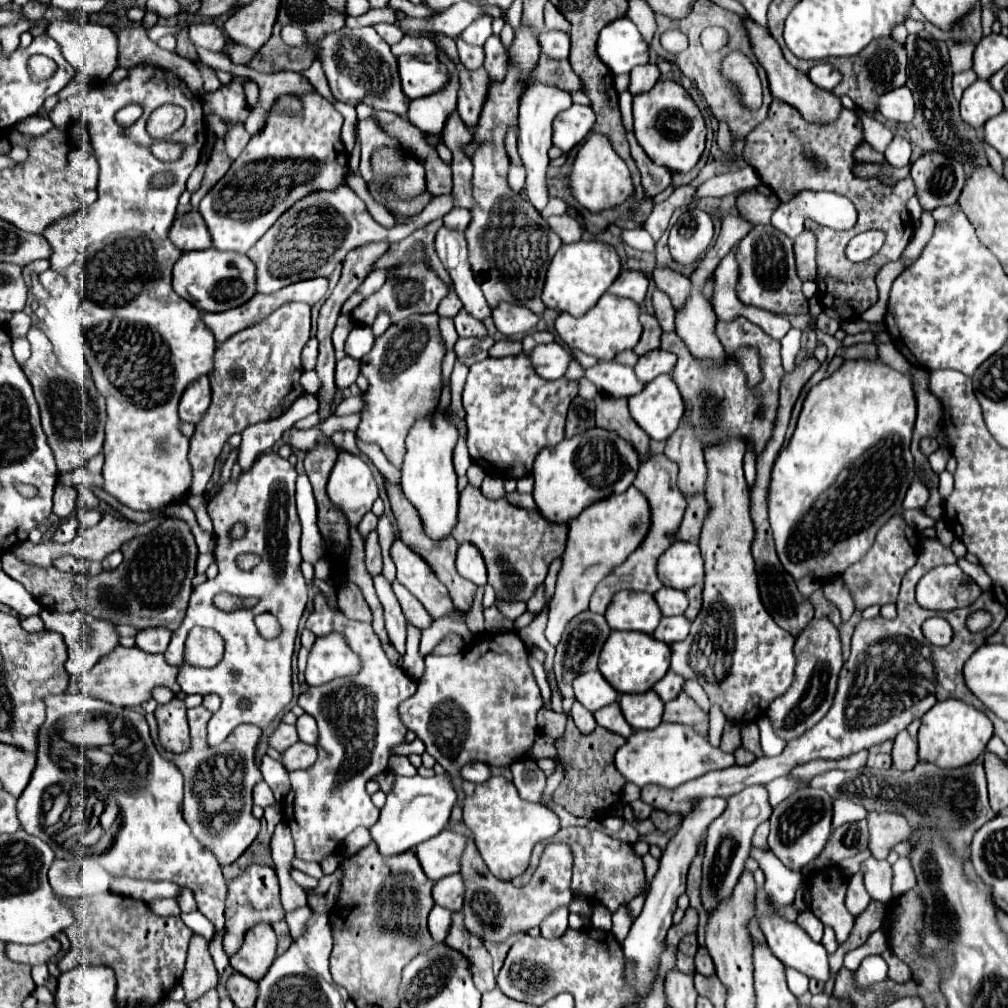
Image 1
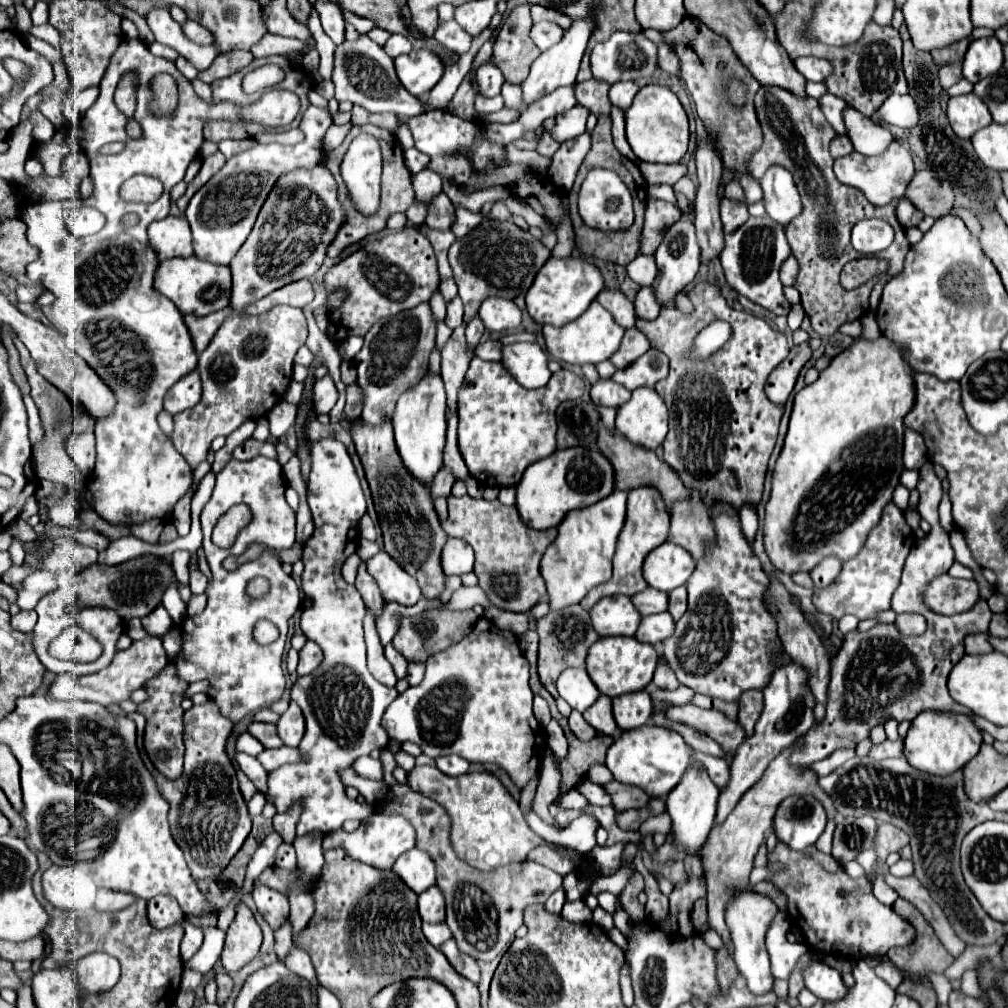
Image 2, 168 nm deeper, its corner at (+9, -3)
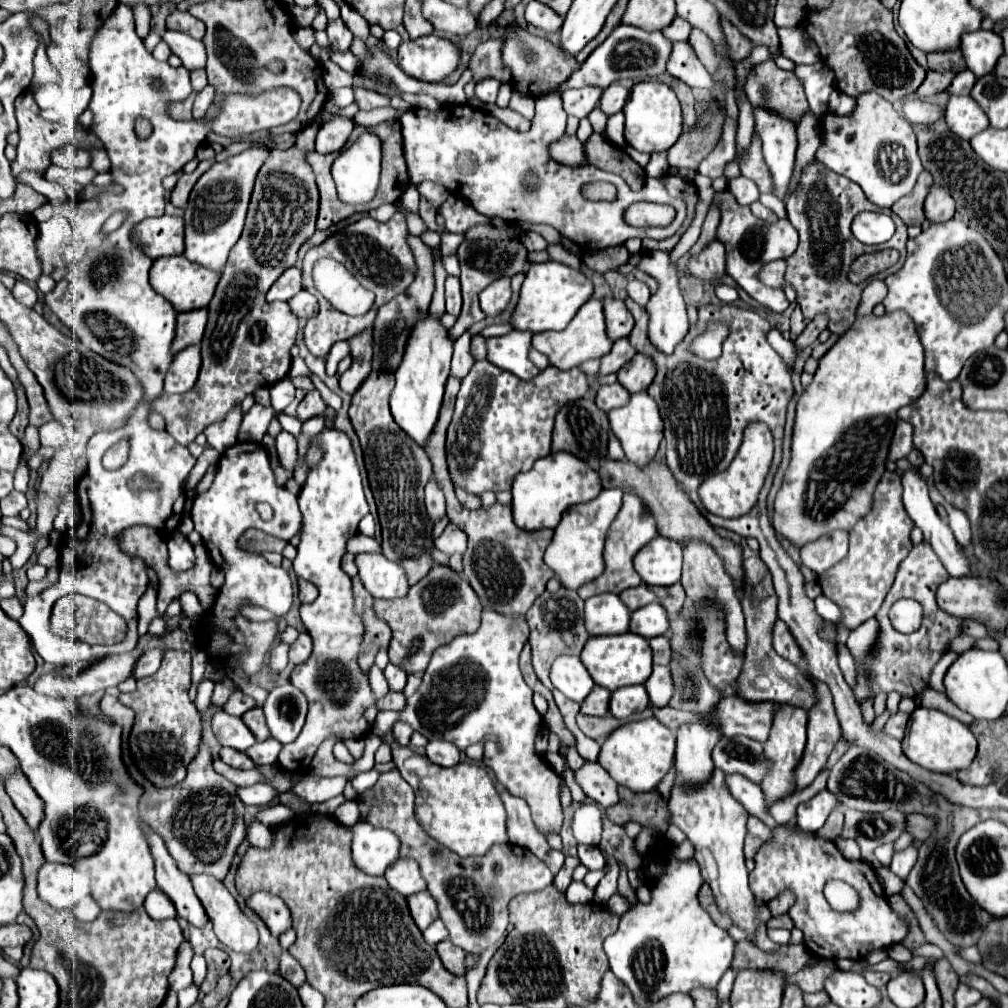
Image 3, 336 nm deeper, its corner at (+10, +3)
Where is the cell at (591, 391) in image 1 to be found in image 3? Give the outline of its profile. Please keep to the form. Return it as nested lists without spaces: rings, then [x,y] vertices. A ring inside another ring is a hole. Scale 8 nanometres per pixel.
[[[611,431],[609,432],[608,455],[614,460],[621,460],[625,457],[620,442]]]

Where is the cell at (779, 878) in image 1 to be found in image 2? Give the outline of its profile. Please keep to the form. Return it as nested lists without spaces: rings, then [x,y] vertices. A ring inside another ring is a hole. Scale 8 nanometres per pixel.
[[[777,912],[767,930],[767,950],[771,956],[771,972],[777,980],[785,980],[785,982],[789,982],[797,960],[809,952],[807,944],[787,942],[785,934],[787,934],[789,926],[791,926],[791,922],[789,922],[787,914]]]

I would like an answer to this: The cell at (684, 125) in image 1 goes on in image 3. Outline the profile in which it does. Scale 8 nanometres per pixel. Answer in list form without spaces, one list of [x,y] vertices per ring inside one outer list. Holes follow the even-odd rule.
[[[640,82],[632,88],[626,106],[624,106],[624,116],[626,116],[626,128],[624,128],[624,138],[626,142],[646,154],[662,152],[672,148],[676,140],[682,134],[682,110],[676,94],[662,82]]]

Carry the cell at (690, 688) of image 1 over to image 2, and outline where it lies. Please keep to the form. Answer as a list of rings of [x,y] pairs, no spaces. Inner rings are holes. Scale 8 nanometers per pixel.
[[[659,660],[657,664],[657,670],[655,670],[655,676],[653,676],[653,684],[659,688],[659,690],[675,690],[681,686],[681,682],[677,680],[677,676],[673,674],[673,670],[669,670],[665,666],[665,662]]]

